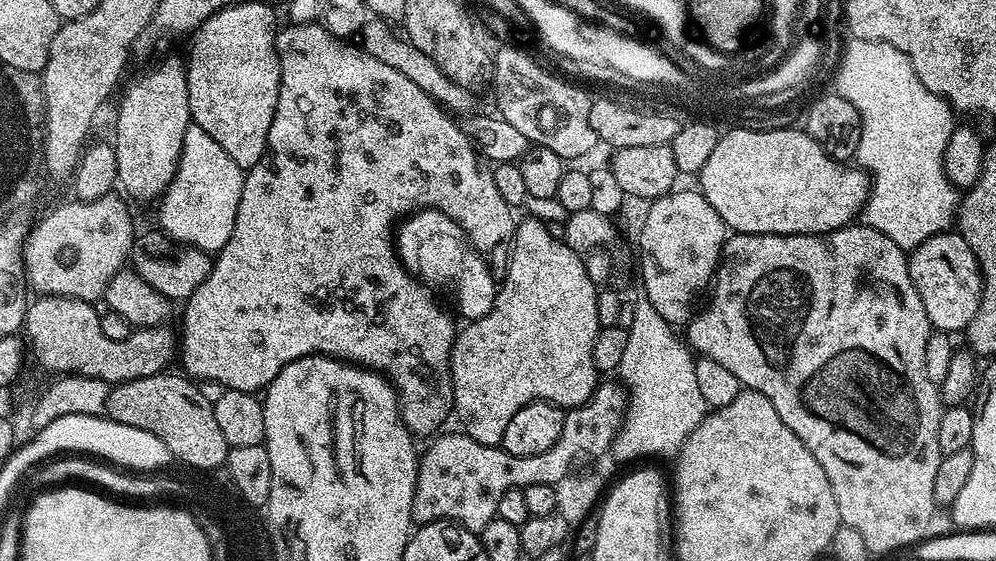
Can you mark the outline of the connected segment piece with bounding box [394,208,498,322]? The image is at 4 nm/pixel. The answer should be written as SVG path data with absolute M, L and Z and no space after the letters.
M421 208L399 221L394 239L401 262L417 280L433 289L453 288L456 291L456 304L465 321L482 318L492 309L496 301L497 277L492 277L494 272L487 259L468 243L464 231L446 214L437 208Z

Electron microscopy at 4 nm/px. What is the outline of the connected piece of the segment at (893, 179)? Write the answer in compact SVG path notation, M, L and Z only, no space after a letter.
M882 42L852 44L845 60L835 69L834 76L835 95L846 98L846 102L854 105L860 115L860 137L854 160L871 177L868 200L862 213L863 223L878 230L878 234L886 234L890 242L905 250L917 248L934 234L949 231L958 211L958 189L948 181L944 169L946 142L950 142L954 127L951 106L922 86L918 74L914 74L914 66L902 50Z

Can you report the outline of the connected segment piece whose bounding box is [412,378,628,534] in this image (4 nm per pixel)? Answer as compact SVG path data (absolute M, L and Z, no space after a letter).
M615 379L605 380L608 380L605 384L604 381L597 383L588 403L565 411L558 442L554 442L550 450L542 450L542 454L515 456L503 446L486 446L482 442L474 442L474 438L470 438L462 430L445 431L437 435L429 443L433 444L425 452L423 449L419 457L420 465L412 503L413 521L421 525L435 520L451 520L452 523L463 524L471 532L478 534L491 520L497 519L498 502L502 494L506 494L506 490L543 484L555 486L577 467L576 460L584 464L599 456L607 457L624 421L628 394L624 385Z

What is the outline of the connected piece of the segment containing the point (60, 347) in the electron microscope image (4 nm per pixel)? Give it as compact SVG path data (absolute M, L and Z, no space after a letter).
M40 294L28 305L28 313L24 315L23 331L26 335L26 344L30 349L30 356L37 360L46 371L51 374L71 374L73 376L89 376L105 380L109 386L115 386L122 382L130 382L134 378L153 376L165 371L171 360L175 361L178 356L178 336L171 332L168 326L159 328L138 328L129 331L125 340L111 340L100 329L100 320L91 303L87 300L70 298L69 296L50 296Z

